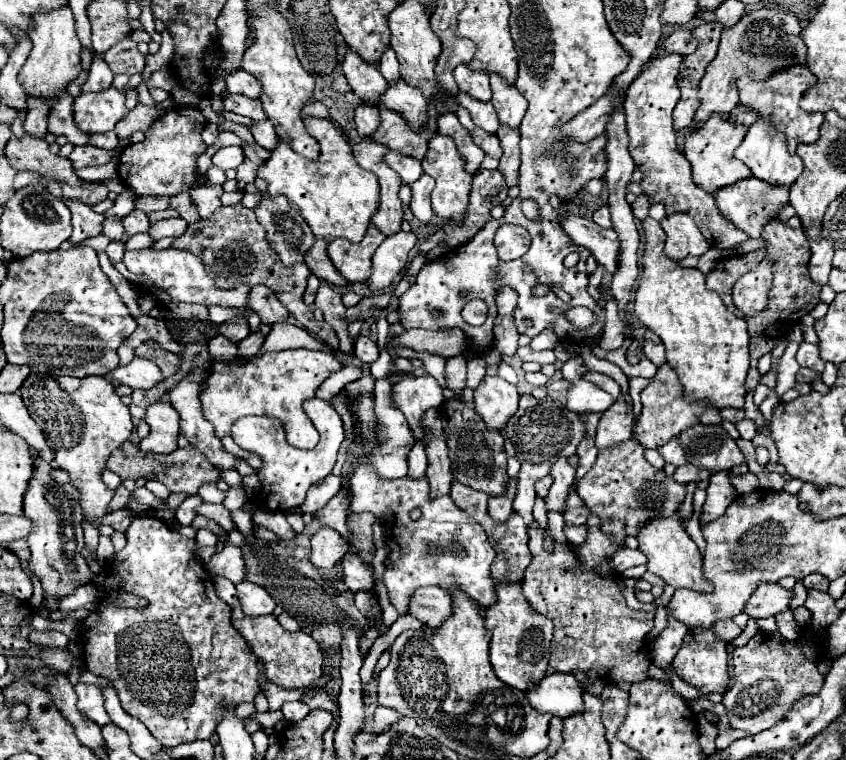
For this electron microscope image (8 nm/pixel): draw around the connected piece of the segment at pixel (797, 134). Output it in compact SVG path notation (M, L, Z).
M792 66L788 70L776 72L772 76L768 76L766 80L754 82L748 76L742 76L736 86L740 92L740 106L744 106L746 110L754 110L760 114L760 118L772 122L784 136L786 136L786 144L788 144L788 152L794 154L798 144L810 144L818 140L820 134L820 126L824 122L824 114L816 112L816 114L808 114L806 110L800 108L800 98L802 94L812 88L816 84L816 76L810 72L808 66Z

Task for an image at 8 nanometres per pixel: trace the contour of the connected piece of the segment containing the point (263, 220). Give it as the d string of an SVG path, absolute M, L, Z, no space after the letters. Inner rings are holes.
M266 196L256 206L256 218L266 228L266 240L272 244L284 266L304 262L304 254L314 244L314 234L286 196Z

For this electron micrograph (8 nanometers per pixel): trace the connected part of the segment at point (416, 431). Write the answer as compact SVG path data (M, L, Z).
M406 376L392 384L392 406L406 414L408 426L416 440L424 442L426 430L422 424L424 412L442 404L442 388L432 376Z

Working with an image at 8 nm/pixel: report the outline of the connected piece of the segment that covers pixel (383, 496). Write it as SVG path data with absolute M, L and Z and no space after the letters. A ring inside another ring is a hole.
M362 464L350 478L350 490L354 498L356 512L372 512L376 518L382 520L386 526L386 544L388 544L388 558L384 562L386 570L382 582L388 590L388 598L398 610L398 614L408 614L408 602L420 586L440 586L440 588L458 588L464 590L470 598L474 598L480 606L488 608L496 602L496 590L490 578L490 564L494 560L494 550L482 530L482 526L464 510L460 510L450 496L442 496L430 500L428 496L428 480L422 478L398 478L386 480L372 470L372 466ZM414 508L422 510L418 520L410 518ZM454 544L460 544L464 554L454 552ZM436 548L436 552L430 552Z

